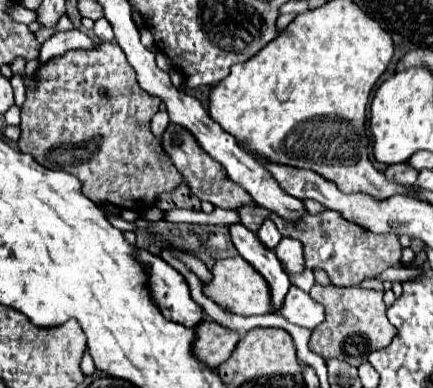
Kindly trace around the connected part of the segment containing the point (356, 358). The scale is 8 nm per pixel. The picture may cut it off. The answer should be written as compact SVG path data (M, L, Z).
M314 285L310 289L310 297L324 305L326 317L312 331L310 351L320 355L324 361L336 357L354 367L368 361L368 355L376 349L386 347L394 339L394 325L390 325L386 317L386 303L382 299L382 291L362 289L362 287L322 287Z

